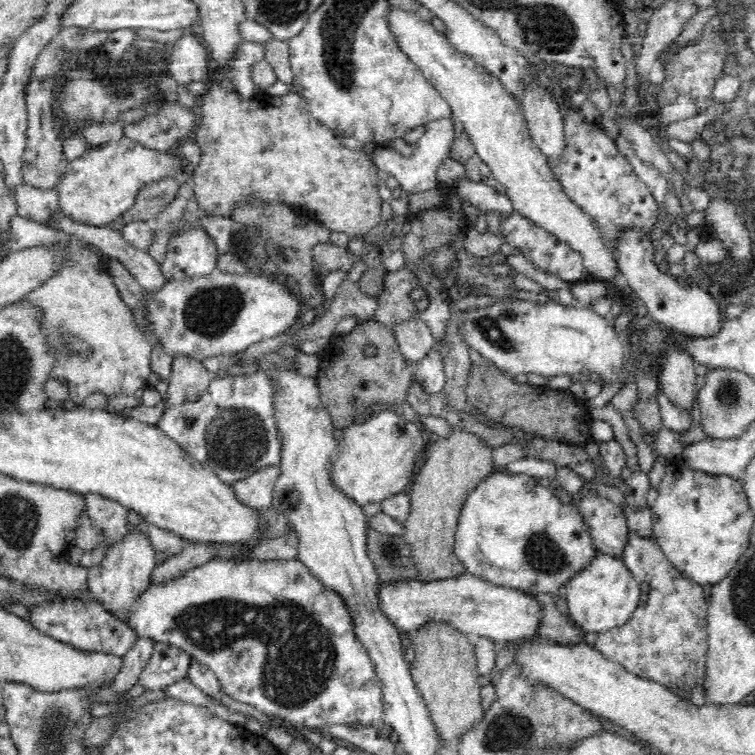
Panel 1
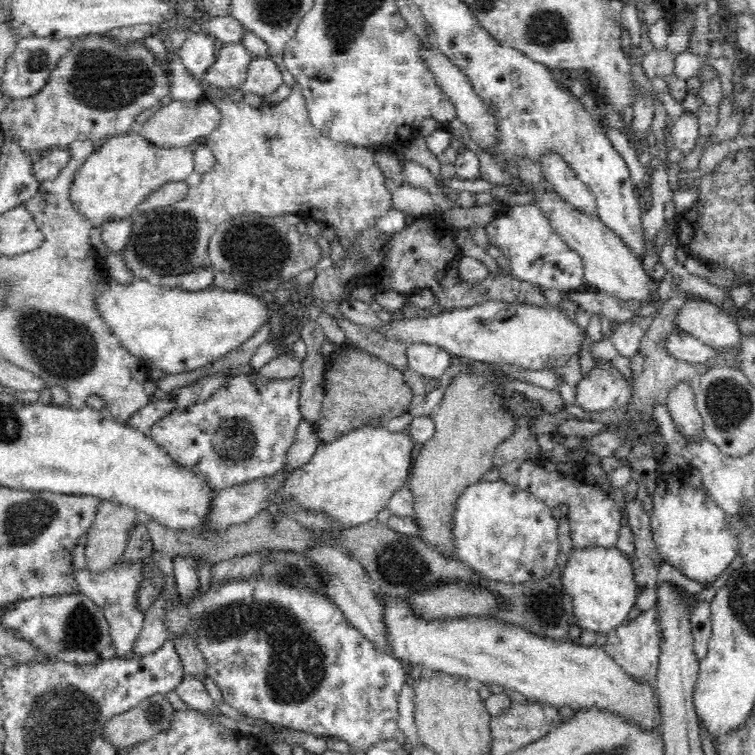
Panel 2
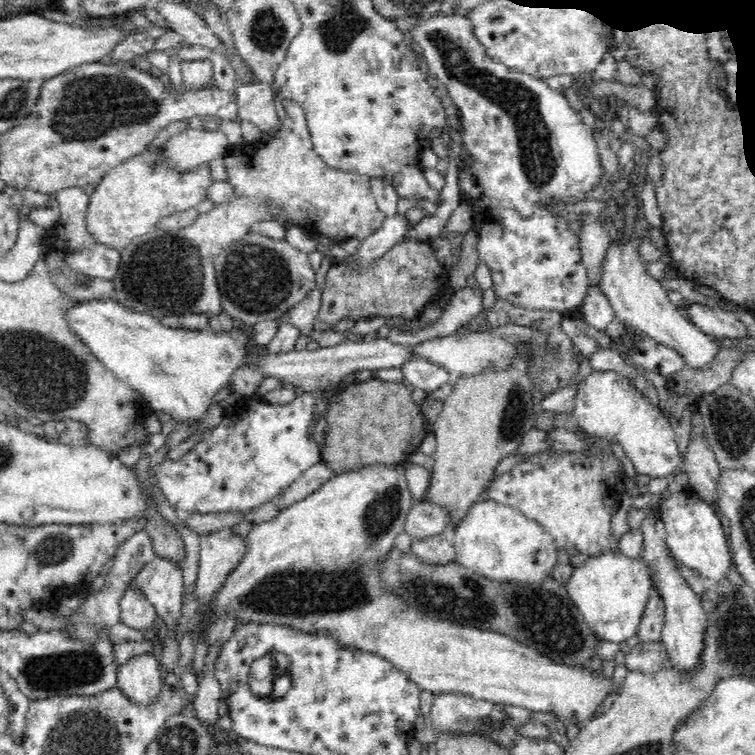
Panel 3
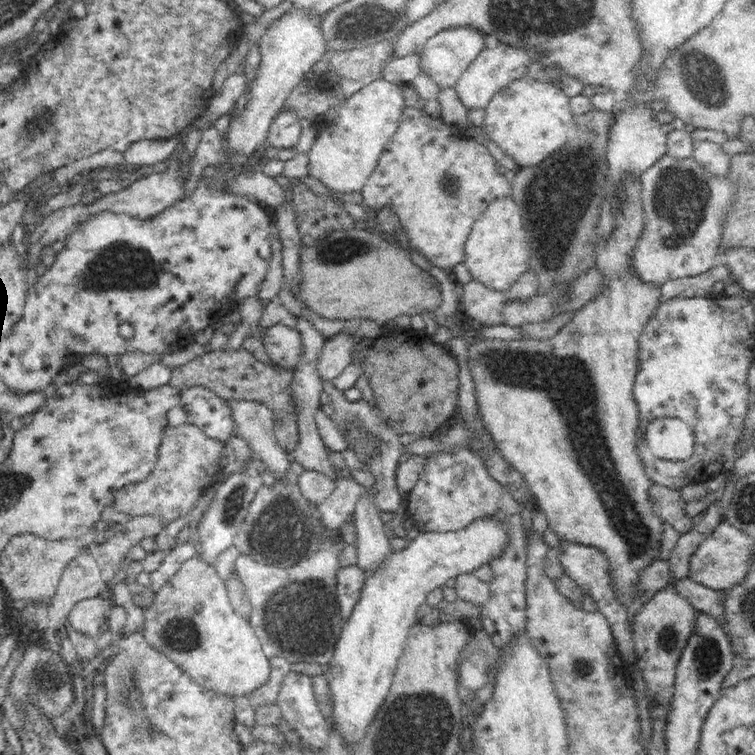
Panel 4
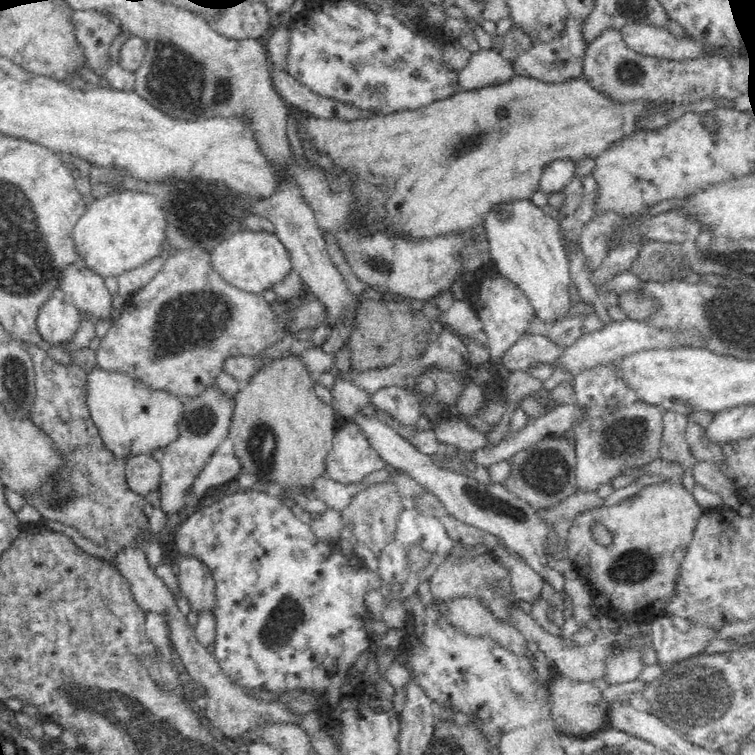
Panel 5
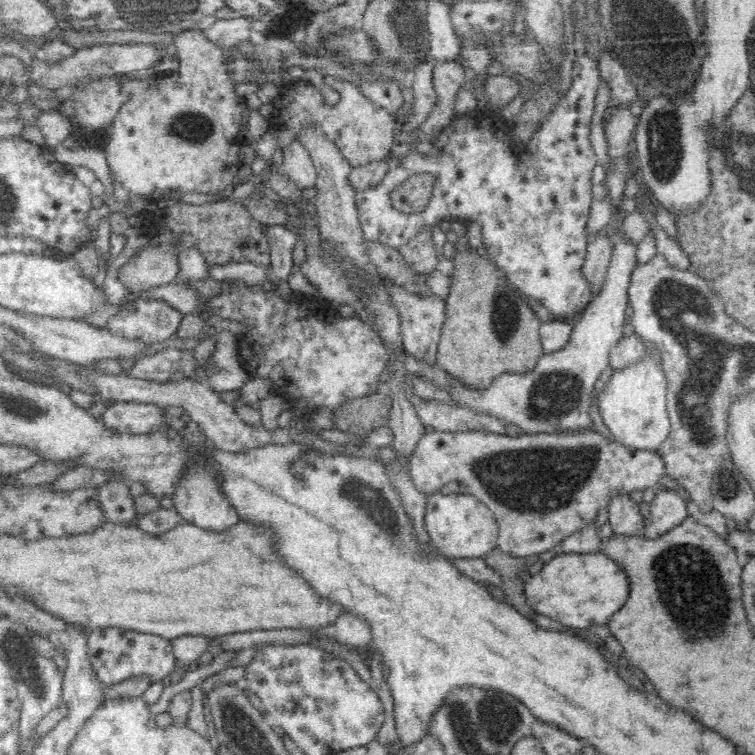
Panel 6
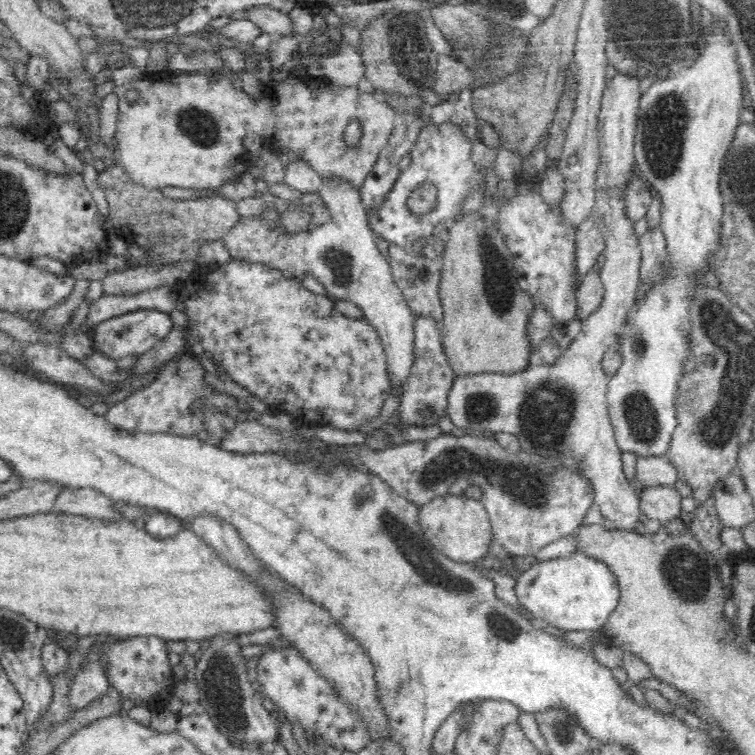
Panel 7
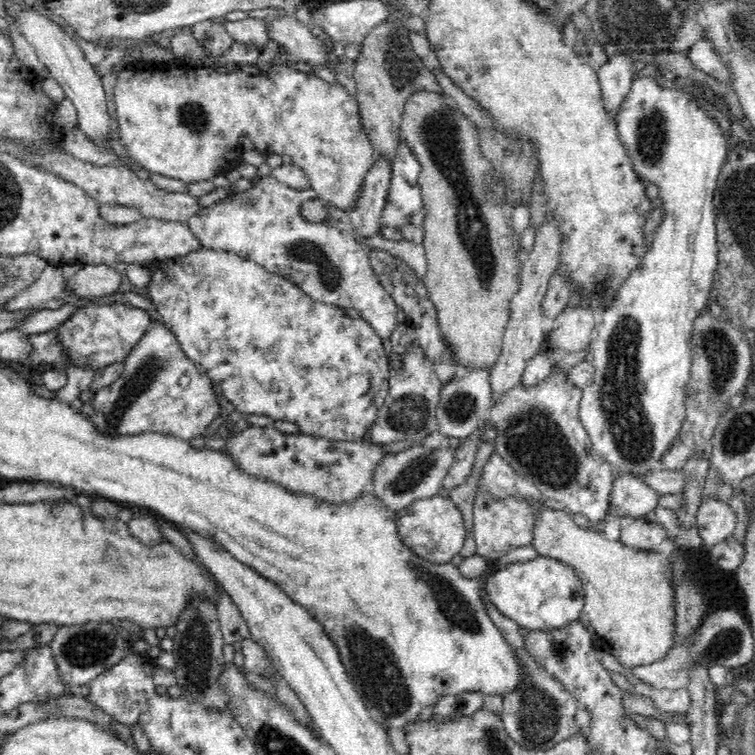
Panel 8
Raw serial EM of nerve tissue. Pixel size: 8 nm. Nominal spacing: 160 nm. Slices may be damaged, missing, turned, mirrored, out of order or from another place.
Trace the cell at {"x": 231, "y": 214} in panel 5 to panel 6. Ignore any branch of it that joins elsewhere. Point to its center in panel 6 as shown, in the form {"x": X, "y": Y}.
{"x": 513, "y": 571}

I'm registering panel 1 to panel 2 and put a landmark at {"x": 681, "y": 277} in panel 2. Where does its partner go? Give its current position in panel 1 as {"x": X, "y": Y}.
{"x": 681, "y": 277}

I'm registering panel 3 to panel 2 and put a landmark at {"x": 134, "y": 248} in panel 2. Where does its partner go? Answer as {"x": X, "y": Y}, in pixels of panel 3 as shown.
{"x": 135, "y": 278}

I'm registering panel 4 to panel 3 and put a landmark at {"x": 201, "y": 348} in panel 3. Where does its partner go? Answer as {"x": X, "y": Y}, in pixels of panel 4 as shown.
{"x": 361, "y": 566}

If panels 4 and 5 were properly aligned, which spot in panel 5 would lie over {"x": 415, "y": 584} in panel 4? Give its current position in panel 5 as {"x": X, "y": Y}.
{"x": 582, "y": 330}

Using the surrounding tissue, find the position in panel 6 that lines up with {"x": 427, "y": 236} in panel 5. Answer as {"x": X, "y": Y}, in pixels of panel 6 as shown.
{"x": 293, "y": 501}

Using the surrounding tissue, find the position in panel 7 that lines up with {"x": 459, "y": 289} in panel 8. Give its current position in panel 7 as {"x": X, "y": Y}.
{"x": 473, "y": 290}

